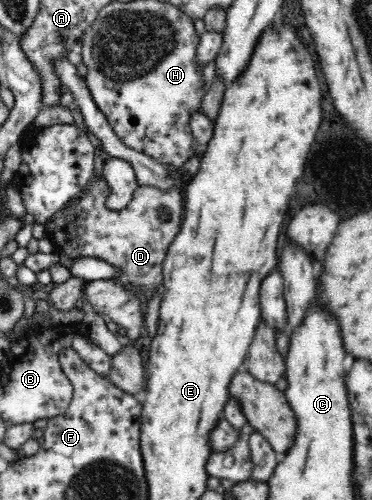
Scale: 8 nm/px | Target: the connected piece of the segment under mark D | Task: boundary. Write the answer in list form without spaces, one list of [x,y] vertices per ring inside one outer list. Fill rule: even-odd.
[[[93,172],[92,179],[82,191],[46,224],[47,238],[53,241],[55,253],[62,251],[73,264],[84,257],[98,258],[114,266],[119,275],[112,281],[134,293],[145,311],[153,296],[165,288],[163,263],[170,244],[182,228],[185,198],[176,186],[162,190],[153,184],[138,185],[126,208],[116,212],[104,206],[110,193],[110,185],[103,175],[97,176]]]

